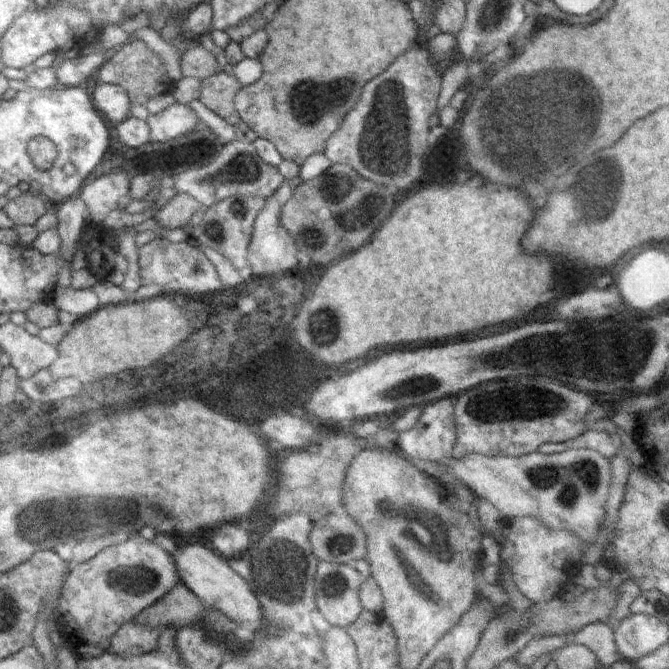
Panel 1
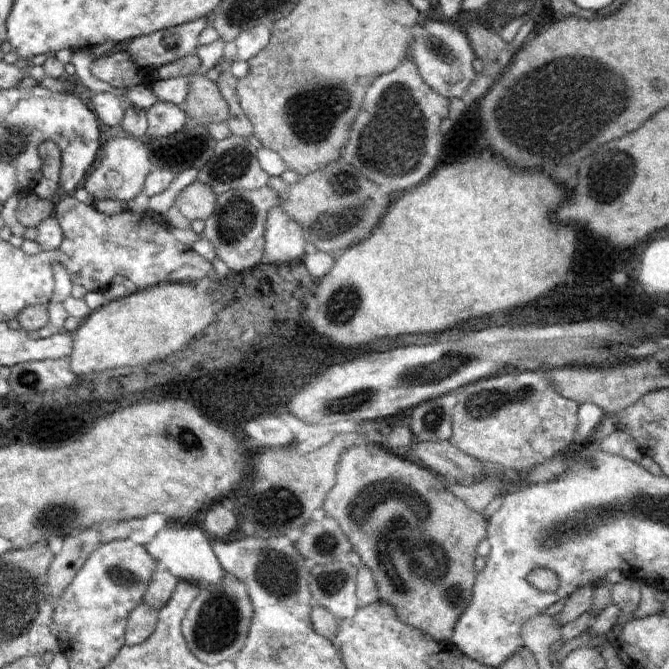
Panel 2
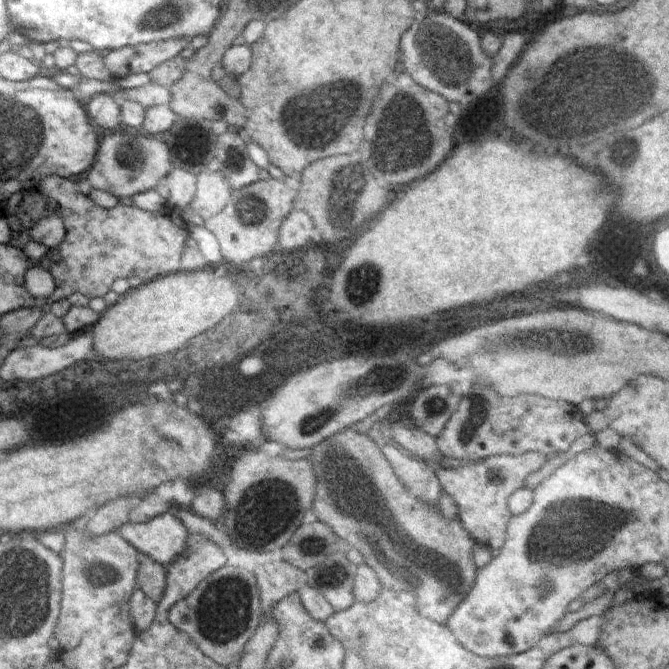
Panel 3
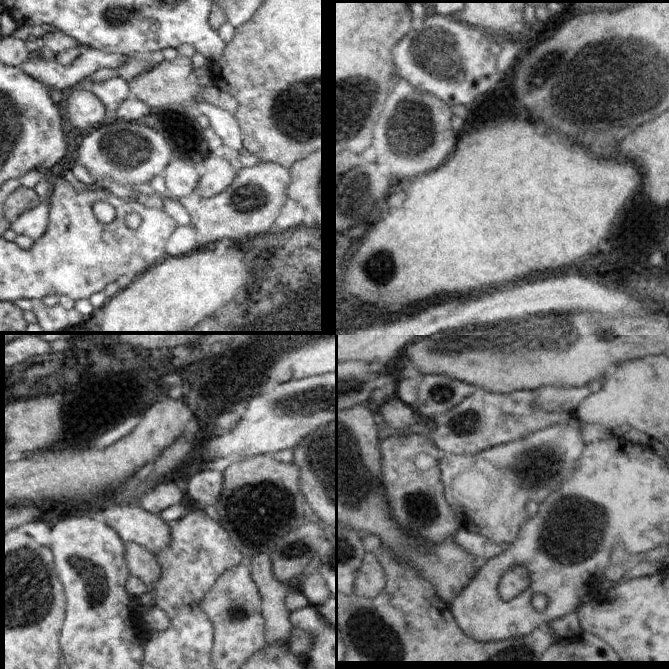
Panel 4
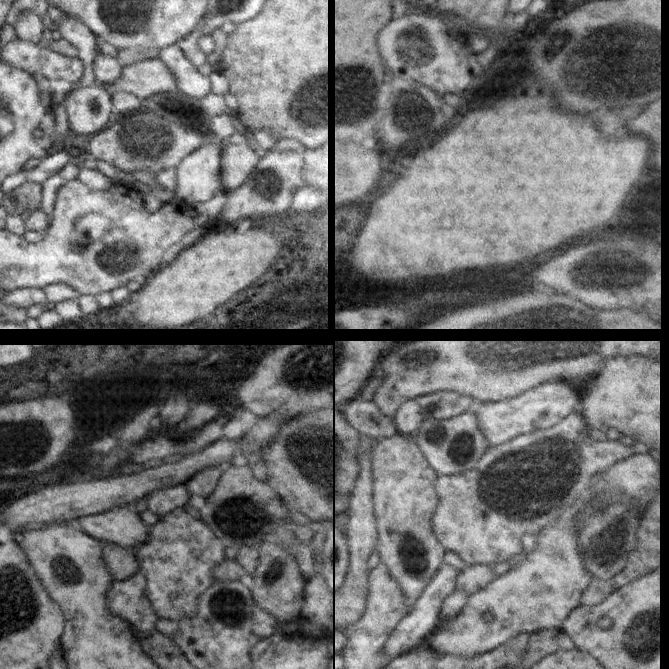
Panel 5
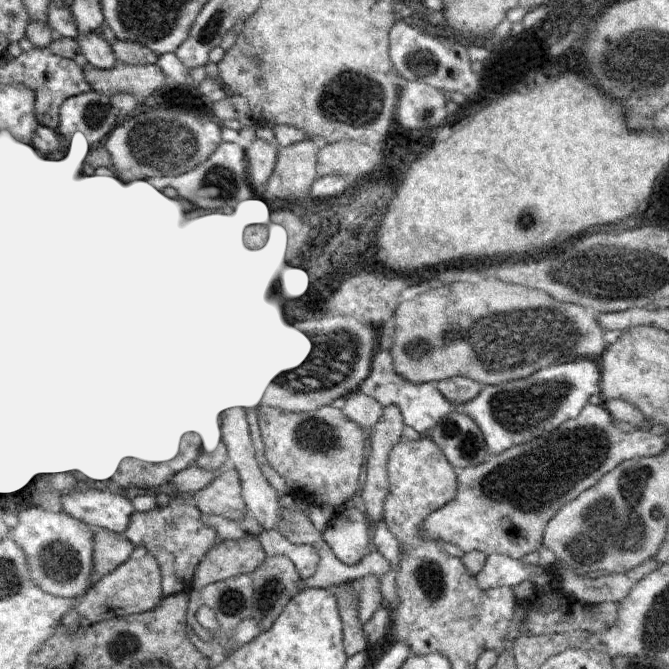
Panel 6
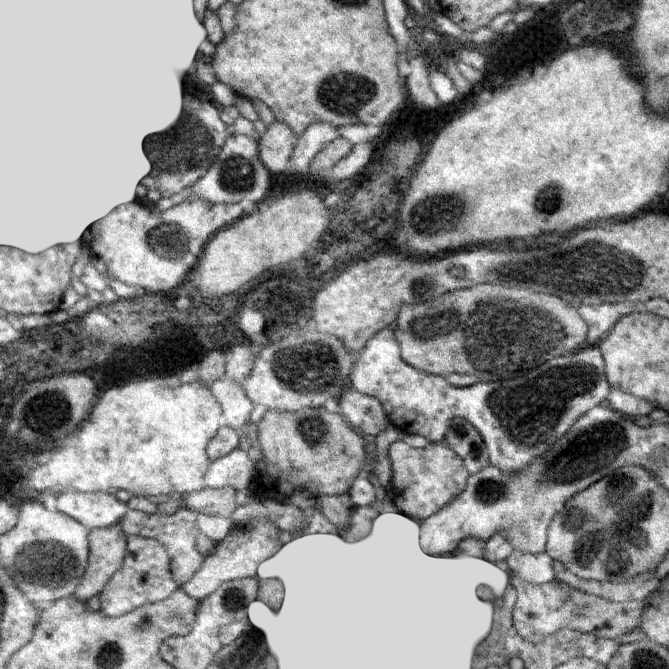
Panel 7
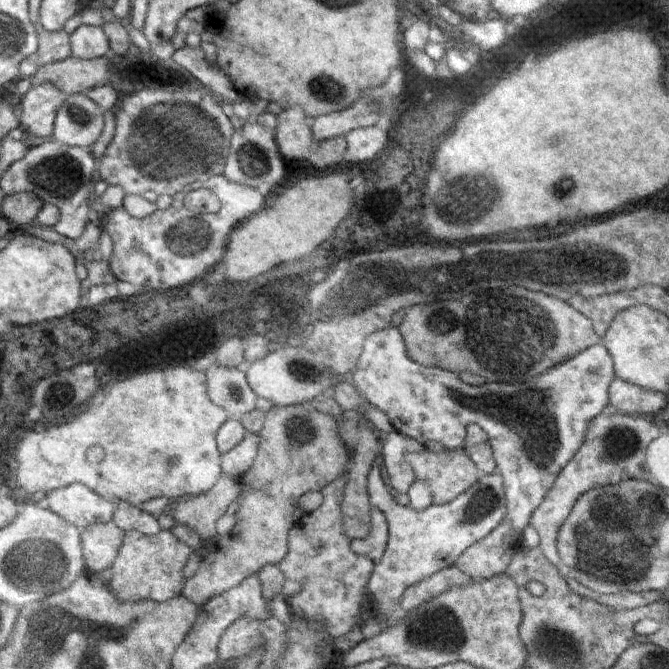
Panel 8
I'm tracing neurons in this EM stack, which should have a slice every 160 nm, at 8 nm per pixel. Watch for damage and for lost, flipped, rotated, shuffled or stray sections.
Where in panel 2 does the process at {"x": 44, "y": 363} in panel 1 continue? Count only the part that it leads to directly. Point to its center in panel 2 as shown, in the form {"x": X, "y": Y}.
{"x": 9, "y": 347}

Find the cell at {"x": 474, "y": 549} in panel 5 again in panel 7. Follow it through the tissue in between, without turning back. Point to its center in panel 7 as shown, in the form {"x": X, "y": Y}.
{"x": 522, "y": 504}

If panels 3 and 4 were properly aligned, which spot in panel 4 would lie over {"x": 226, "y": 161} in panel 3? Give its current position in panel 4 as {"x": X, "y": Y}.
{"x": 212, "y": 157}

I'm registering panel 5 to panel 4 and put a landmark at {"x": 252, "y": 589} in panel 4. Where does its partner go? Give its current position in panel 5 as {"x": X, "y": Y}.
{"x": 246, "y": 599}

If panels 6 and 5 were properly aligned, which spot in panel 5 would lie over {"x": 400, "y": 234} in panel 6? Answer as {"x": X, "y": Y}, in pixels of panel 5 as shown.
{"x": 392, "y": 228}

